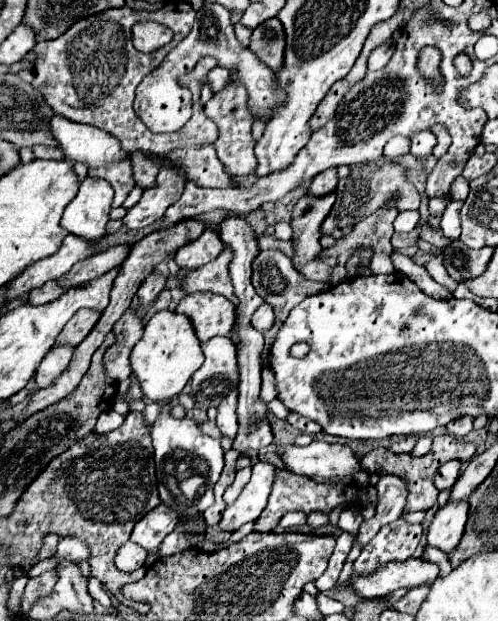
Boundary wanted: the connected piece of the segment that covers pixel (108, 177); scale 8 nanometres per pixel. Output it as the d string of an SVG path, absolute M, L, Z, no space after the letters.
M130 159L120 163L112 163L110 165L99 167L99 169L89 169L89 177L101 177L105 181L109 181L109 185L115 191L115 199L113 199L113 207L121 207L125 197L129 195L129 191L135 187L135 181L131 177L132 164Z

